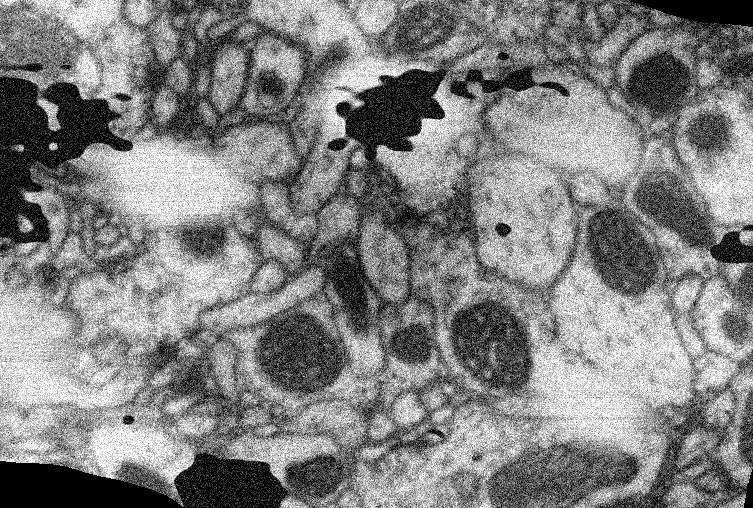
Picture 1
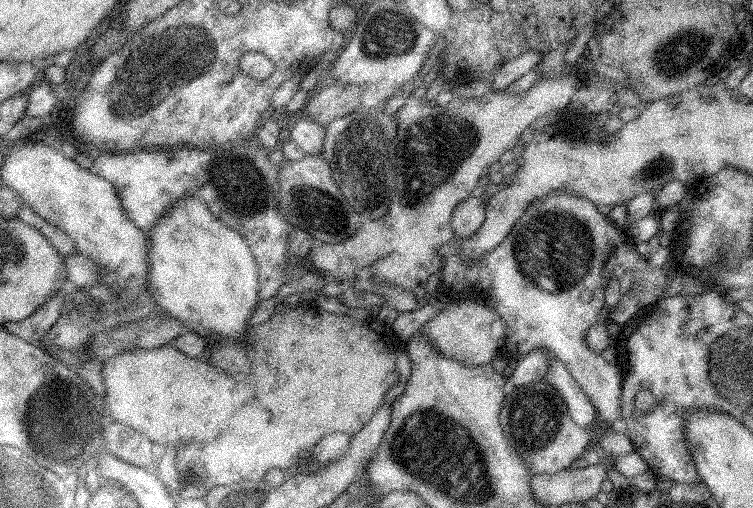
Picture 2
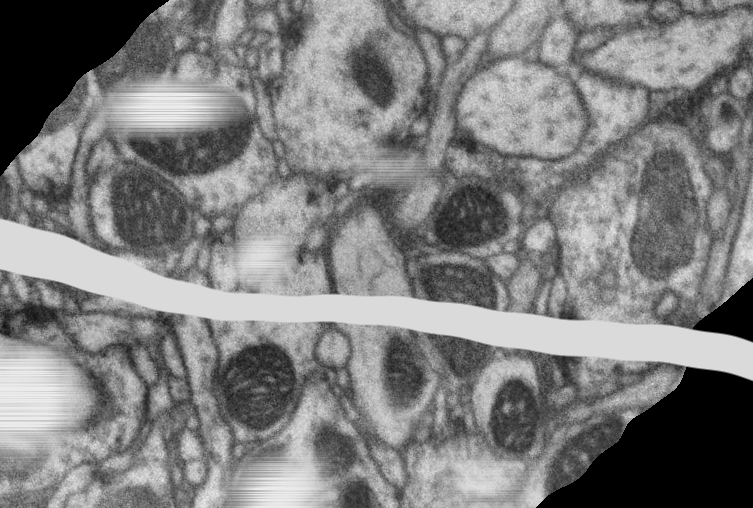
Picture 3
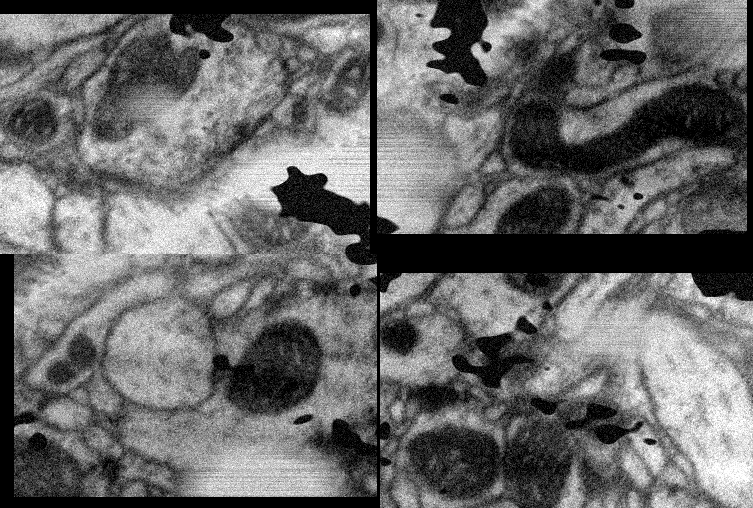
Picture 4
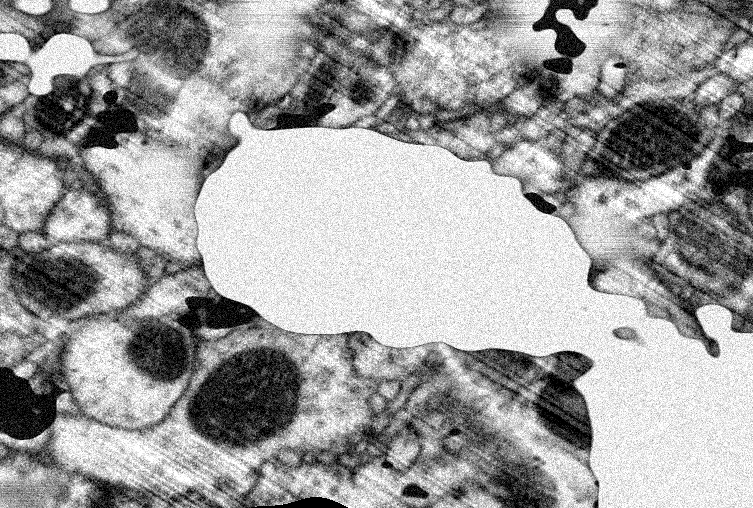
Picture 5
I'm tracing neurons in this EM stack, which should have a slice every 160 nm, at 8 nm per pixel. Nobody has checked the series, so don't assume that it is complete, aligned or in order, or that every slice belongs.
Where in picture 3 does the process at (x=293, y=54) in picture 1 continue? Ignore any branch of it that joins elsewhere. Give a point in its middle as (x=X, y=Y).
(x=198, y=349)

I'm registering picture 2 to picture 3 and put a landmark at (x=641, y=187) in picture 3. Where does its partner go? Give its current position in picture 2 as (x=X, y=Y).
(x=157, y=105)

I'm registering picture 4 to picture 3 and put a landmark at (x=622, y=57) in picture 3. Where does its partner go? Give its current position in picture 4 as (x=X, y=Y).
(x=59, y=236)

